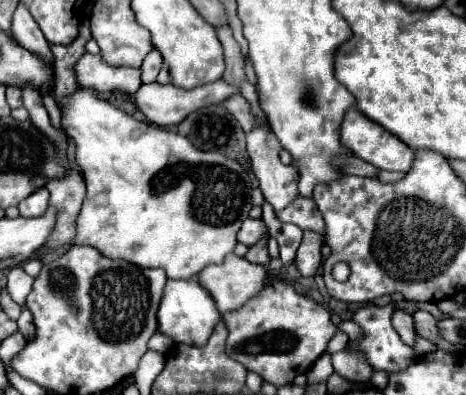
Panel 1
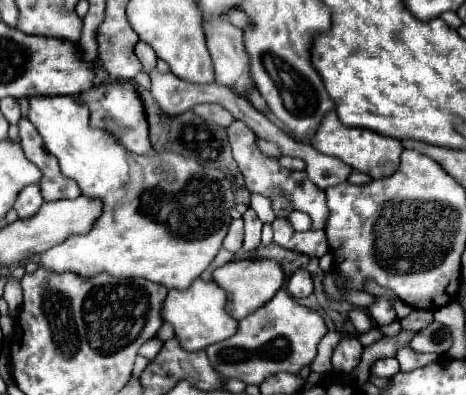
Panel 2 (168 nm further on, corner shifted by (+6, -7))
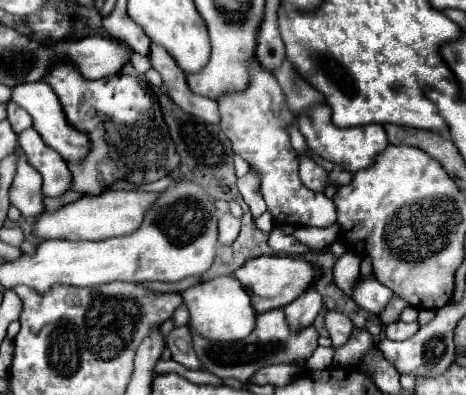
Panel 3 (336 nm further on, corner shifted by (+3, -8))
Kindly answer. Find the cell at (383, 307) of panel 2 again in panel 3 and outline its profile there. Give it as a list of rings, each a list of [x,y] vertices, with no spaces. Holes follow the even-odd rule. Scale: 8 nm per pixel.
[[[374,274],[358,276],[354,290],[352,290],[352,298],[356,300],[356,304],[372,314],[380,314],[392,296],[394,296],[394,292],[388,286],[380,284],[374,278]]]

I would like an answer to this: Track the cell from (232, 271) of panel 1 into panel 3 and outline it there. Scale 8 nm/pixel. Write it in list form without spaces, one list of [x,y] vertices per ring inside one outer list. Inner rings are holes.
[[[258,256],[254,260],[248,260],[240,270],[234,274],[246,290],[254,294],[254,308],[256,312],[268,312],[274,308],[284,308],[286,304],[294,302],[304,290],[316,284],[316,280],[322,276],[320,266],[306,262],[302,258],[292,256]]]

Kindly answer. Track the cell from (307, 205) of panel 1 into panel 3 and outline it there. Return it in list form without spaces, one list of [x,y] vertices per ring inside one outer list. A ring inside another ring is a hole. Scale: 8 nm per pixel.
[[[278,228],[270,232],[270,238],[268,238],[268,244],[274,252],[280,252],[280,254],[306,254],[310,248],[300,244],[294,236],[286,236],[282,234]]]

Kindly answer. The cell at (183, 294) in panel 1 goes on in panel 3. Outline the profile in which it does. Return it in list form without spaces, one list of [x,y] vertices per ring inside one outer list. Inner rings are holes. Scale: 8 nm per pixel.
[[[218,276],[208,282],[190,286],[188,290],[182,292],[182,298],[190,310],[192,328],[204,338],[210,338],[216,342],[236,342],[250,336],[252,328],[256,326],[258,314],[252,308],[248,292],[234,276]]]

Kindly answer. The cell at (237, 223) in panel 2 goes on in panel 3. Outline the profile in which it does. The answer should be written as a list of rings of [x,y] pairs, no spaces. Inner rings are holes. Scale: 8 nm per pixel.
[[[230,212],[222,214],[218,220],[218,244],[226,246],[232,244],[238,238],[240,232],[240,220],[234,218]]]

